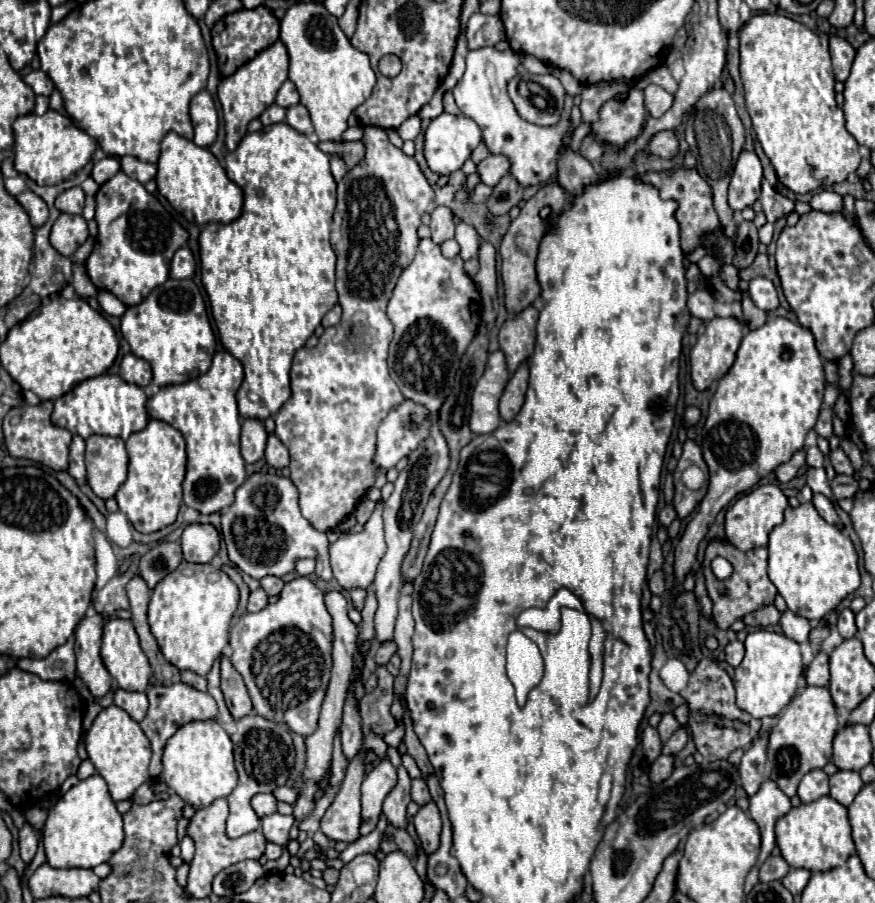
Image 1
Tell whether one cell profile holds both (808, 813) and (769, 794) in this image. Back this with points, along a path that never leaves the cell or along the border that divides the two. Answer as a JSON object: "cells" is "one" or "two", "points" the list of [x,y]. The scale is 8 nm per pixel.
{"cells":"two","points":[[776,850],[776,822],[782,816],[784,816],[784,814],[787,814],[793,808]]}

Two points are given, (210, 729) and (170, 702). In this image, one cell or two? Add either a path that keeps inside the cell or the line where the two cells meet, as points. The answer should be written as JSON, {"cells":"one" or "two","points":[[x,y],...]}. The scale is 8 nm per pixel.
{"cells":"two","points":[[160,775],[162,773],[164,746],[166,746],[168,738],[171,738],[180,726],[184,726],[184,724],[192,720],[207,720],[216,717]]}

